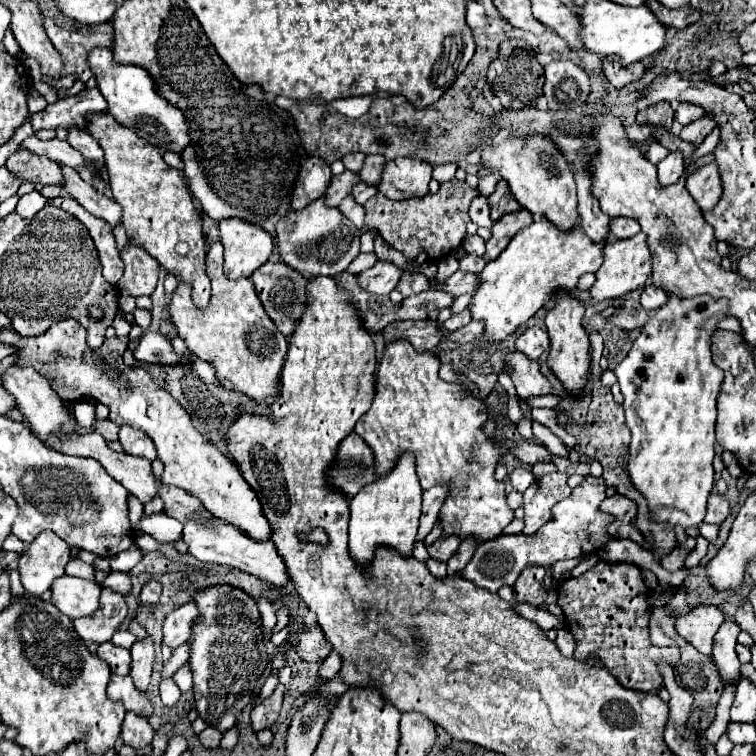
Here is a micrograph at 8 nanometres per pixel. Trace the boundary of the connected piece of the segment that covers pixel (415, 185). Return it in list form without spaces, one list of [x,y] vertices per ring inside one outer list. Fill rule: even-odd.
[[[401,157],[387,161],[381,181],[377,183],[377,191],[383,193],[387,199],[411,199],[411,197],[423,197],[429,191],[431,181],[431,163],[413,159],[413,157]]]

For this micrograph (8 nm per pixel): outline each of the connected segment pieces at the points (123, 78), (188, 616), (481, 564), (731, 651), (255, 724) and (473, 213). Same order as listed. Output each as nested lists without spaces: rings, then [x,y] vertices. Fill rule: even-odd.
[[[93,49],[89,53],[89,65],[97,77],[97,87],[101,89],[101,95],[109,103],[109,113],[121,123],[133,129],[141,139],[149,141],[151,145],[163,149],[163,151],[175,151],[181,153],[189,145],[189,125],[185,121],[183,111],[179,111],[175,105],[167,103],[167,99],[157,91],[157,85],[153,77],[147,73],[147,69],[141,69],[137,65],[121,65],[113,59],[111,49]]]
[[[191,599],[189,603],[181,605],[173,613],[167,615],[163,621],[163,643],[169,645],[171,649],[187,643],[191,639],[191,625],[199,619],[199,609],[195,601]]]
[[[587,475],[585,481],[575,487],[571,491],[571,495],[563,501],[559,501],[553,509],[551,509],[551,521],[547,521],[547,525],[543,525],[543,529],[539,529],[533,535],[501,535],[493,541],[485,541],[475,549],[473,559],[469,561],[469,565],[461,571],[463,579],[473,581],[479,587],[485,587],[491,593],[497,593],[499,587],[503,585],[515,585],[517,577],[521,575],[521,571],[529,565],[539,565],[545,569],[551,569],[555,565],[555,561],[563,561],[563,559],[575,559],[575,557],[583,557],[591,551],[599,551],[607,541],[607,521],[611,521],[611,517],[607,517],[607,513],[599,513],[599,505],[605,499],[605,485],[603,485],[603,477],[591,477]]]
[[[725,619],[723,625],[719,627],[719,633],[715,633],[715,643],[713,643],[713,661],[723,677],[725,683],[731,683],[737,675],[739,675],[739,659],[735,653],[735,645],[737,645],[737,635],[739,635],[741,627],[731,621]]]
[[[277,685],[275,691],[267,699],[263,699],[259,705],[253,707],[253,711],[251,711],[251,727],[253,727],[253,731],[261,731],[265,727],[271,727],[277,721],[281,701],[283,701],[283,691],[285,691],[285,687]]]
[[[485,195],[477,197],[477,199],[471,203],[471,207],[469,207],[469,217],[471,217],[471,221],[473,221],[477,227],[487,227],[487,229],[491,229],[493,221],[489,219],[489,205],[487,205],[487,197],[485,197]]]

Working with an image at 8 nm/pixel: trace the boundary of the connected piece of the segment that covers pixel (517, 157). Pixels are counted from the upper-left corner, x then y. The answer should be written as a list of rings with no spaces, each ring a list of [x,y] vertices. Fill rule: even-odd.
[[[503,137],[497,145],[489,145],[481,151],[481,163],[487,169],[499,169],[501,177],[509,183],[513,197],[531,215],[543,215],[563,231],[577,225],[579,211],[573,173],[567,169],[567,161],[563,161],[559,149],[555,149],[555,145],[545,137],[531,137],[527,145],[519,145],[519,141],[507,141],[507,137]]]

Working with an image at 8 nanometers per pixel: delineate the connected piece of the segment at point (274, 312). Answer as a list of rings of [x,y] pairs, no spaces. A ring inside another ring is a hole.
[[[267,261],[251,275],[251,281],[253,281],[253,285],[257,289],[257,295],[259,295],[261,303],[263,303],[263,307],[265,307],[267,315],[271,317],[271,321],[277,325],[277,329],[285,337],[289,337],[293,333],[293,329],[295,329],[295,323],[303,315],[303,309],[305,309],[307,301],[309,301],[309,295],[307,295],[309,279],[301,277],[299,271],[287,267],[287,265],[279,263],[279,261]],[[301,293],[303,293],[303,297],[301,297]]]

